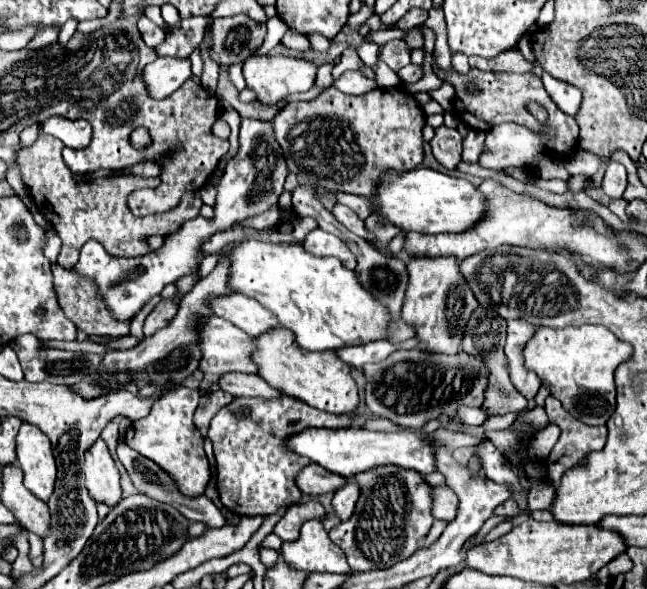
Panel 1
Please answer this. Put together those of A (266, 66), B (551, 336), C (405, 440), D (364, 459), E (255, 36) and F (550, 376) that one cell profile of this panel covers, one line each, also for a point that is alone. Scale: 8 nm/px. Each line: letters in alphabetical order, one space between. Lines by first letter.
A
B F
C D
E

